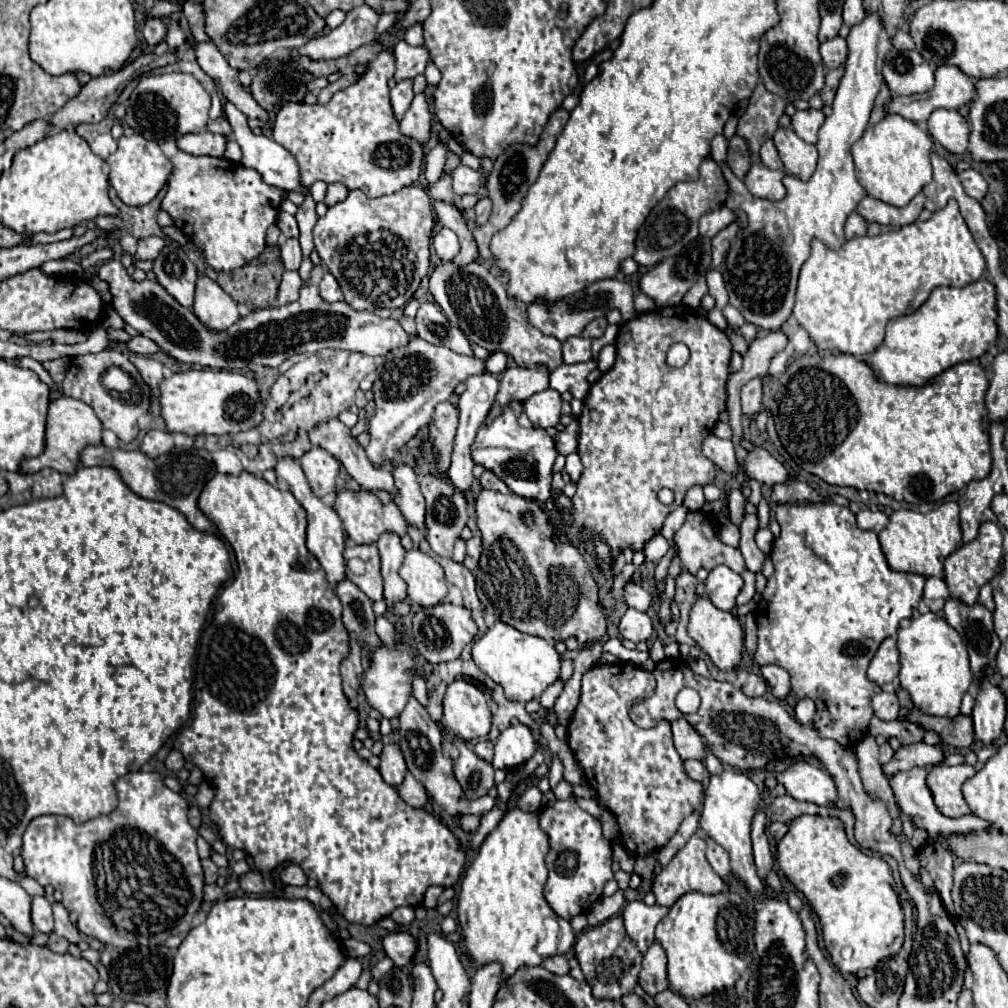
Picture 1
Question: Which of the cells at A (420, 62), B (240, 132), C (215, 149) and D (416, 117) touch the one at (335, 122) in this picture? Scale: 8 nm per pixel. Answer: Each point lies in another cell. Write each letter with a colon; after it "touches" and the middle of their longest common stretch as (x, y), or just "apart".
A: touches (394, 64)
B: touches (293, 157)
C: apart
D: touches (410, 136)

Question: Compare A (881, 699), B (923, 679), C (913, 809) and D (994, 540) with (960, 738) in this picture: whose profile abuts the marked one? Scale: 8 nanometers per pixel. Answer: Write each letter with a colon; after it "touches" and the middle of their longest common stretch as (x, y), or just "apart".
A: touches (898, 698)
B: touches (922, 711)
C: apart
D: apart

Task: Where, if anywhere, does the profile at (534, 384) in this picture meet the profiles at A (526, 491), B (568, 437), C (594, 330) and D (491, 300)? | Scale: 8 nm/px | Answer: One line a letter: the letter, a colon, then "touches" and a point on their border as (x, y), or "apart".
A: touches (503, 408)
B: apart
C: apart
D: touches (533, 366)

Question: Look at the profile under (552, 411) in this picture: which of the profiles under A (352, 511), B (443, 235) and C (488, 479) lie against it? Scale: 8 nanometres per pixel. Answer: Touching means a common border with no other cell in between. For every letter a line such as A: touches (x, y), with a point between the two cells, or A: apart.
A: apart
B: apart
C: apart

